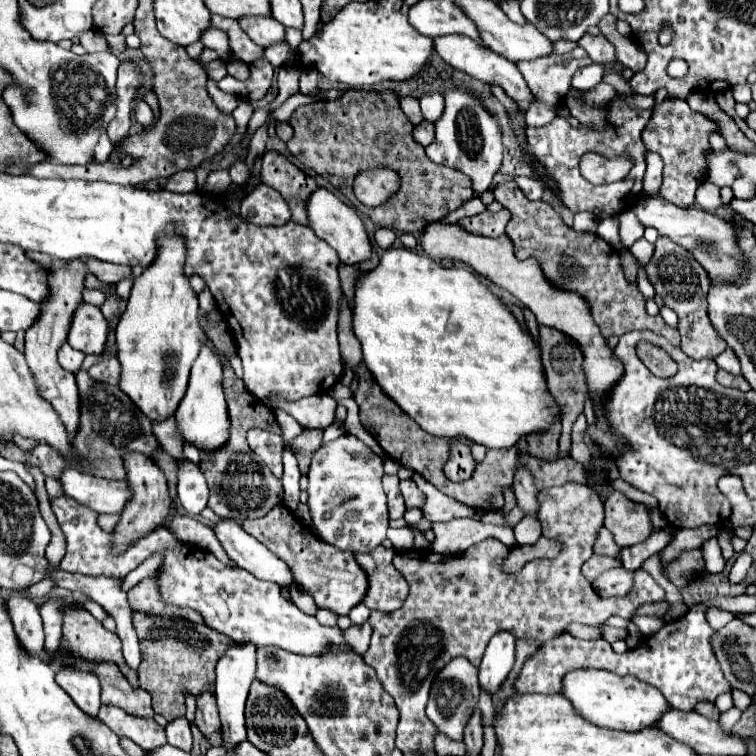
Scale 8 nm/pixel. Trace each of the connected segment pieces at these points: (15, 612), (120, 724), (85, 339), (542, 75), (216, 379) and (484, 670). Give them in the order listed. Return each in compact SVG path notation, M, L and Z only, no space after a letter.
M14 592L14 596L8 600L8 614L20 644L28 652L38 654L44 648L44 630L38 606L24 592Z
M102 706L98 718L118 736L126 736L132 742L136 742L140 748L152 750L158 746L166 744L166 732L160 724L148 720L148 718L138 718L132 714L126 714L124 710L116 706Z
M88 302L78 304L70 324L68 344L76 350L82 350L84 354L90 354L90 352L100 354L104 350L106 334L108 334L108 322L102 316L100 308Z
M576 46L572 52L562 54L562 56L552 54L552 56L540 56L536 60L528 60L528 62L524 62L524 60L518 62L516 66L522 72L524 80L528 82L528 88L540 98L538 106L532 104L530 110L526 112L526 126L544 126L544 124L548 124L556 116L556 114L552 114L554 110L550 106L554 106L554 102L560 102L562 96L570 90L570 82L572 82L574 72L588 66L588 64L592 64L592 60L588 60L588 54L580 46Z
M208 342L202 344L202 350L192 364L190 370L190 382L188 390L176 410L176 420L180 424L180 432L184 440L196 444L198 448L204 450L216 450L228 440L228 412L226 412L226 400L224 400L224 390L222 390L222 362L218 354L210 348Z
M496 632L484 652L480 664L480 686L492 694L502 686L514 666L514 644L516 638L512 634Z

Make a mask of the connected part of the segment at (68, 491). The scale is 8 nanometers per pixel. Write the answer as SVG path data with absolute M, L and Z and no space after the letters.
M66 468L58 482L66 496L100 514L120 514L130 498L128 484L124 480L98 480L96 476L84 474L76 468Z

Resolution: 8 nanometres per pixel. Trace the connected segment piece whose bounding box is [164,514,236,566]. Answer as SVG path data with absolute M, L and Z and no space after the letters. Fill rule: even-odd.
M174 514L174 518L168 516L168 518L164 520L164 526L170 528L170 530L178 536L178 540L184 540L184 544L200 546L200 548L204 548L204 550L208 550L208 552L212 552L212 554L218 554L224 564L236 566L236 564L232 564L232 560L228 558L228 554L224 552L224 548L220 546L220 542L218 542L218 538L214 536L212 528L204 526L202 522L190 518L190 516Z

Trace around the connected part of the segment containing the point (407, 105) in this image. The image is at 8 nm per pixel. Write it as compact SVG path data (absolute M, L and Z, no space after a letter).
M400 96L398 100L400 100L400 108L402 108L402 112L410 118L410 122L412 122L412 124L420 124L420 122L424 120L416 98L410 98L410 96Z

